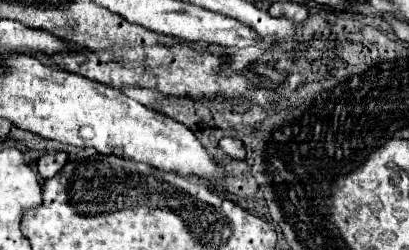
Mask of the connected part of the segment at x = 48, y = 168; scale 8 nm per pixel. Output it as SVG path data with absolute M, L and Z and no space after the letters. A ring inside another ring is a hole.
M52 152L52 154L44 154L38 160L38 172L42 178L52 178L54 174L58 174L62 170L62 166L68 162L68 154L66 152Z

